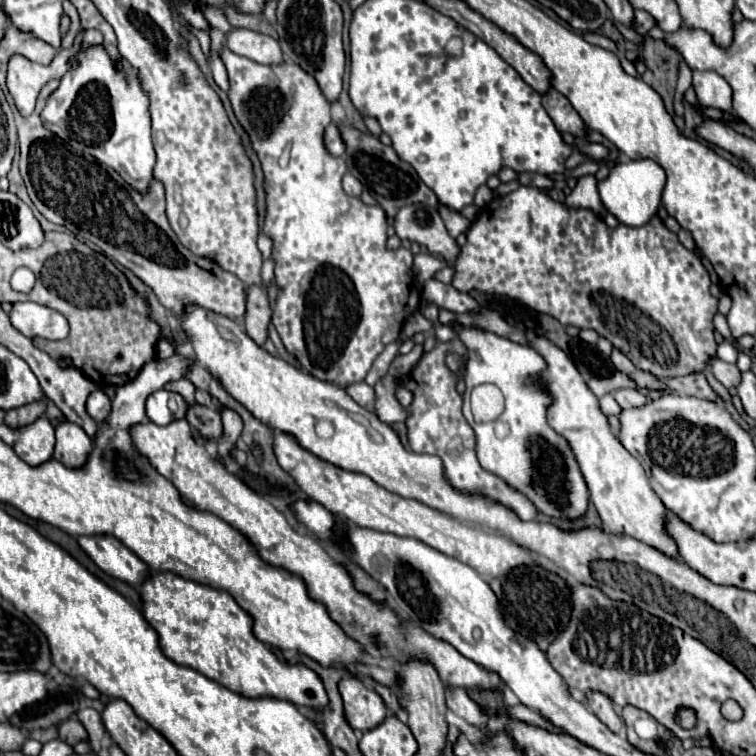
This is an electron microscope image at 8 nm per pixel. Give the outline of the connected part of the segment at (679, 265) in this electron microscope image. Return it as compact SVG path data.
M518 187L516 191L504 195L502 199L492 201L490 205L486 205L486 209L482 209L478 213L470 231L466 233L466 245L460 249L460 255L456 259L454 269L456 269L456 275L454 275L452 285L458 291L478 289L478 291L486 291L486 293L506 295L512 299L520 299L524 305L528 305L534 311L540 311L540 313L546 313L546 315L558 319L562 325L574 325L578 329L594 329L600 337L606 337L618 351L622 351L626 357L630 357L630 361L638 369L650 371L656 377L680 377L680 375L688 375L692 371L704 371L708 357L716 353L712 317L718 311L718 299L710 293L710 285L712 285L710 275L708 275L706 267L702 265L700 257L694 255L692 251L688 251L678 241L678 237L672 235L660 221L658 223L648 221L642 227L618 225L616 228L610 228L603 219L592 213L590 209L572 209L564 203L550 199L544 191L540 191L536 187Z

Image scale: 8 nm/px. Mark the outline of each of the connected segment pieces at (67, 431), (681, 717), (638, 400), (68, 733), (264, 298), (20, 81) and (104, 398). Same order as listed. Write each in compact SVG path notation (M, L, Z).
M62 421L56 427L54 459L62 461L68 467L78 467L84 463L90 449L92 449L90 437L84 433L84 429L80 425L74 425L70 421Z
M686 707L678 709L678 713L676 713L676 721L678 721L678 725L682 725L684 729L690 729L690 727L698 725L698 719L696 719L694 709L686 709Z
M618 389L618 391L614 391L614 399L616 399L616 403L618 403L622 409L636 407L636 405L644 405L644 403L648 401L644 395L640 395L640 393L634 391L634 389Z
M68 719L68 721L60 723L60 727L58 727L58 739L62 739L64 743L68 743L72 747L86 737L88 737L88 733L78 719Z
M250 285L246 287L246 313L244 313L244 329L246 333L258 343L264 345L268 337L268 323L270 323L270 307L268 295L262 287Z
M74 47L58 49L58 53L56 53L56 57L52 59L50 65L32 63L30 59L26 59L22 55L10 57L8 73L6 73L6 85L8 85L10 95L14 97L18 111L24 117L28 117L34 111L40 89L50 79L60 79L62 73L66 73L70 53L74 53Z
M96 389L88 395L88 401L86 401L86 409L88 413L96 419L96 421L102 421L108 411L110 411L110 397L102 391L102 389Z

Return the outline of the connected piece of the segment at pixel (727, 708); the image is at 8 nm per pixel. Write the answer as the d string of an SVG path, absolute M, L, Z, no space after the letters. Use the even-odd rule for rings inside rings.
M734 700L724 702L721 706L721 713L731 721L738 719L737 716L740 716L740 718L743 716L741 707Z

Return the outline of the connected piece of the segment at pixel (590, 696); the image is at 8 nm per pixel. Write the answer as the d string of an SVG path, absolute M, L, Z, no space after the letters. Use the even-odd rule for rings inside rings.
M586 691L586 703L592 709L592 713L612 731L612 733L620 733L622 729L622 717L616 713L616 709L612 707L612 701L602 695L602 693L592 693Z

